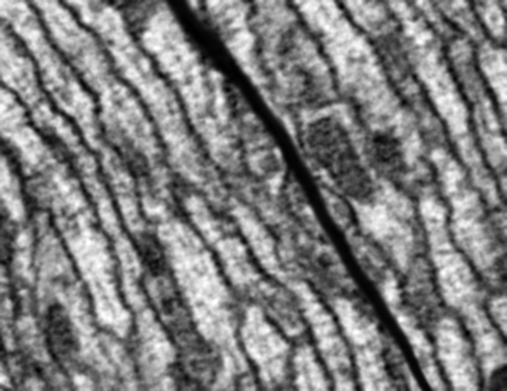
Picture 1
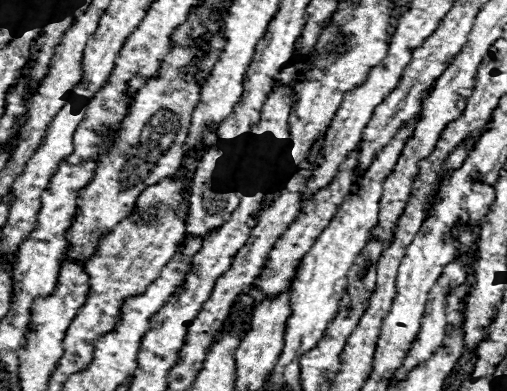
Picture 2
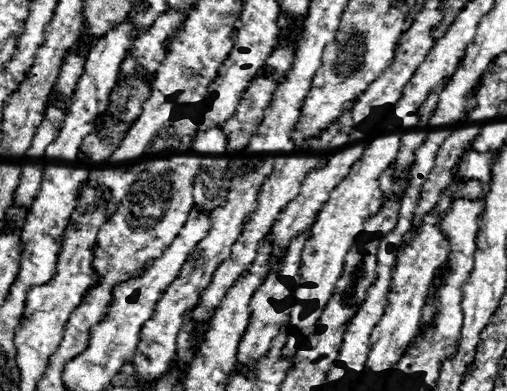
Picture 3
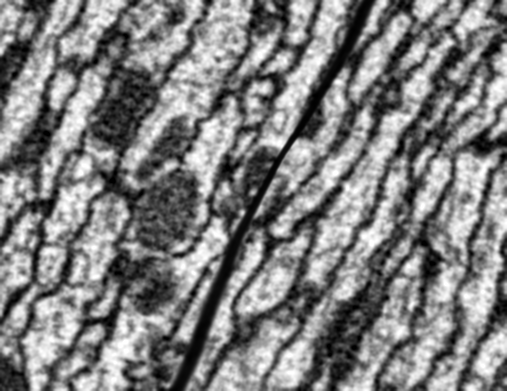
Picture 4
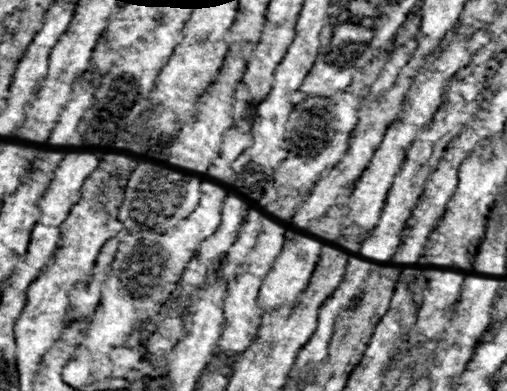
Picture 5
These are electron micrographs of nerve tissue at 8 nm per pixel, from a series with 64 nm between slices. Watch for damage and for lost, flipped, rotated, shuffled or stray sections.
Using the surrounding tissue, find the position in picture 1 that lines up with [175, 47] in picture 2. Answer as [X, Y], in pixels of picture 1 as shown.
[318, 55]

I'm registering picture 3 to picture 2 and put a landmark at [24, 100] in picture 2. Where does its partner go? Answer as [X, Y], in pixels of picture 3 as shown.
[26, 120]

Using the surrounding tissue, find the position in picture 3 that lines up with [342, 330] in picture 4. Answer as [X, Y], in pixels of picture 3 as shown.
[352, 325]

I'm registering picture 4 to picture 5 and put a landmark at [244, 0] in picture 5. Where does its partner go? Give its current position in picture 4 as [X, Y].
[260, 1]

